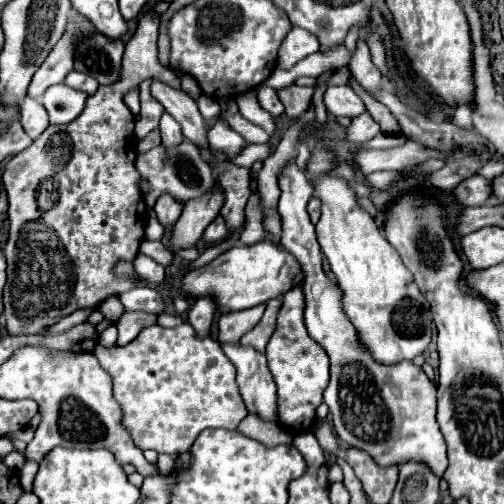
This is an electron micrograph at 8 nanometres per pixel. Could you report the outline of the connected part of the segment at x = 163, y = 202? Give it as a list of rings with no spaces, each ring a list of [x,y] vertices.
[[[164,193],[164,195],[160,195],[160,197],[156,199],[154,211],[156,211],[156,215],[158,215],[158,221],[166,227],[166,225],[174,223],[174,221],[180,217],[182,207],[184,207],[184,205],[182,205],[178,199],[174,199],[172,195]]]

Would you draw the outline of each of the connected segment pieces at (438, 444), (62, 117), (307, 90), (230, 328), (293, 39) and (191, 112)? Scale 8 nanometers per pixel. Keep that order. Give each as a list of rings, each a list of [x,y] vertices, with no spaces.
[[[292,161],[280,173],[278,185],[282,191],[278,203],[282,221],[280,243],[296,255],[302,265],[302,291],[306,297],[304,323],[310,337],[330,359],[330,383],[324,391],[324,403],[330,407],[330,419],[336,435],[350,447],[368,453],[380,467],[416,461],[424,463],[436,477],[442,477],[448,467],[448,459],[446,441],[436,423],[436,385],[412,361],[400,361],[396,365],[382,365],[374,361],[344,313],[342,289],[330,281],[322,269],[322,251],[318,247],[314,225],[306,213],[306,205],[312,197],[312,185],[306,173],[296,165],[296,161]]]
[[[52,85],[42,95],[42,105],[50,115],[52,125],[62,125],[74,121],[86,103],[86,95],[82,91],[72,91],[66,85]]]
[[[288,85],[284,89],[278,89],[278,97],[282,99],[286,107],[286,115],[290,119],[300,117],[310,107],[310,99],[316,90],[315,86]]]
[[[266,303],[260,307],[250,307],[244,311],[228,311],[220,315],[220,341],[238,341],[244,333],[248,333],[264,315]]]
[[[294,27],[288,33],[288,39],[284,39],[278,55],[278,67],[280,69],[290,69],[294,63],[304,59],[310,53],[316,53],[320,49],[320,41],[316,35],[308,33],[306,29]]]
[[[152,81],[152,97],[164,105],[164,109],[180,123],[186,139],[196,143],[198,147],[208,147],[208,121],[200,115],[196,101],[184,91],[172,89],[162,81]]]

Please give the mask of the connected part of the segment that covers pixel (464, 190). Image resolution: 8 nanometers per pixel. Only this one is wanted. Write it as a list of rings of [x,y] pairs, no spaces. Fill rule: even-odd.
[[[474,175],[472,179],[466,179],[464,183],[460,183],[454,189],[454,195],[456,195],[458,203],[464,207],[484,205],[492,197],[492,181],[480,177],[480,175]]]

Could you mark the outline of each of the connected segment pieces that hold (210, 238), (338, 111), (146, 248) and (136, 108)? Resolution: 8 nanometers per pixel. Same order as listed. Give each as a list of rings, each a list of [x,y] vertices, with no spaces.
[[[220,215],[206,227],[206,231],[202,235],[202,239],[206,239],[206,243],[210,243],[210,245],[222,243],[226,237],[228,237],[228,229],[226,229],[226,223]]]
[[[332,85],[324,93],[326,109],[336,117],[358,117],[366,111],[362,99],[350,85]]]
[[[144,241],[144,243],[140,245],[140,253],[148,255],[150,259],[154,259],[156,263],[160,263],[160,265],[164,265],[164,267],[172,265],[172,259],[174,259],[174,255],[172,255],[160,241]]]
[[[139,87],[130,90],[124,97],[124,102],[133,115],[140,112]]]

